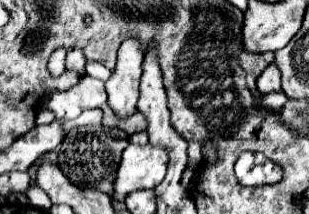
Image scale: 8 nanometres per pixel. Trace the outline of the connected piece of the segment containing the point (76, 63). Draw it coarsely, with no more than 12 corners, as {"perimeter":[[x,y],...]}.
{"perimeter":[[67,49],[67,67],[85,73],[81,49]]}

